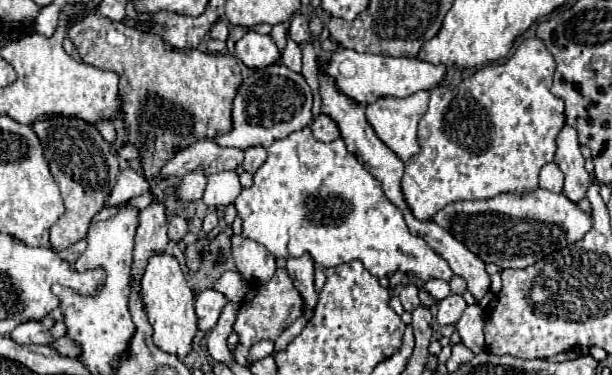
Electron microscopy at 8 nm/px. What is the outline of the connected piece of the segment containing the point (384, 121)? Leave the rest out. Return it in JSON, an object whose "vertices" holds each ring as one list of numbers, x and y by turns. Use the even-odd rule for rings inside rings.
{"vertices":[[417,92,411,94,409,98,381,98,377,100,373,106,367,106,365,114,367,114,367,122,373,126,375,134,403,160,407,162,413,154,417,154,421,150,419,146,419,136,417,136,417,124,423,118,425,110,427,110,427,100,429,100,429,92]]}

